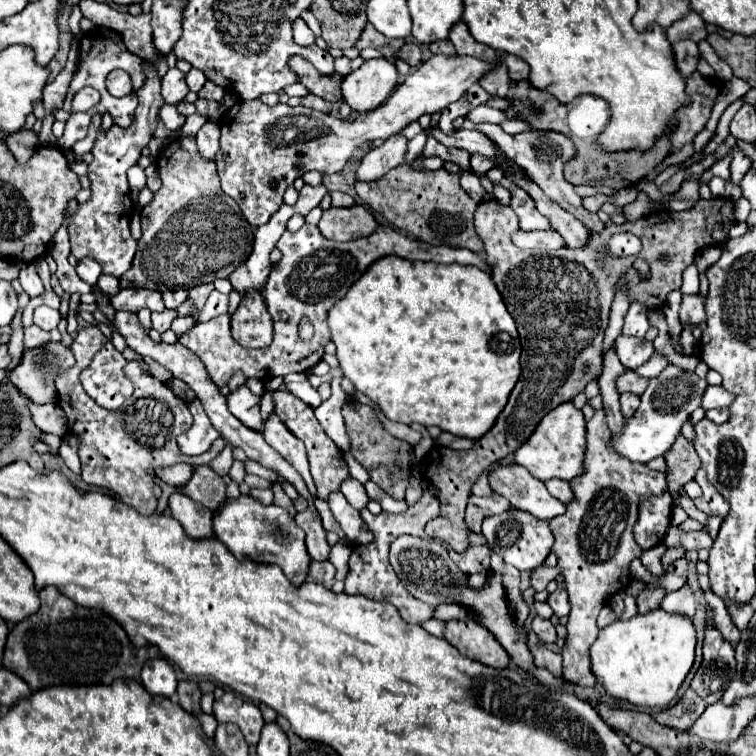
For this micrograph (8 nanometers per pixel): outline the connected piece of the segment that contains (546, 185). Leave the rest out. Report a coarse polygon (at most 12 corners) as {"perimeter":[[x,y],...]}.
{"perimeter":[[478,124],[507,158],[591,232],[597,214],[563,178],[573,142],[557,132],[505,134]]}

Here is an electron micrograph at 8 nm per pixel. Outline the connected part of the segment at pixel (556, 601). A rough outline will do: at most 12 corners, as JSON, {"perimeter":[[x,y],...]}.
{"perimeter":[[557,588],[547,604],[557,618],[569,614],[567,590]]}

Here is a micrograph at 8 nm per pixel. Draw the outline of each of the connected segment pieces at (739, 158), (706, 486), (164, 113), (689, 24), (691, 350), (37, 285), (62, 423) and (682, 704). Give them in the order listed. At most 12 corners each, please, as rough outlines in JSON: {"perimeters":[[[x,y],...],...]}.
{"perimeters":[[[737,152],[731,162],[733,184],[739,184],[749,168],[751,158]],[[705,470],[695,474],[703,494],[695,506],[707,516],[725,518],[729,502],[707,480]],[[171,104],[161,108],[159,118],[169,130],[179,130],[185,116]],[[699,14],[687,18],[665,30],[671,44],[689,38],[701,42],[707,38],[705,22]],[[684,329],[679,343],[684,355],[695,353],[695,340],[692,331]],[[23,264],[19,282],[31,298],[45,292],[33,264]],[[31,404],[35,426],[65,436],[67,418],[57,404]],[[687,688],[673,708],[655,720],[677,730],[687,730],[707,706]]]}

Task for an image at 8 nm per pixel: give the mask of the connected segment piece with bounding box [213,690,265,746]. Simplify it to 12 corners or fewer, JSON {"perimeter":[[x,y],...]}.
{"perimeter":[[227,690],[213,704],[217,722],[237,724],[249,746],[265,722],[251,700]]}

